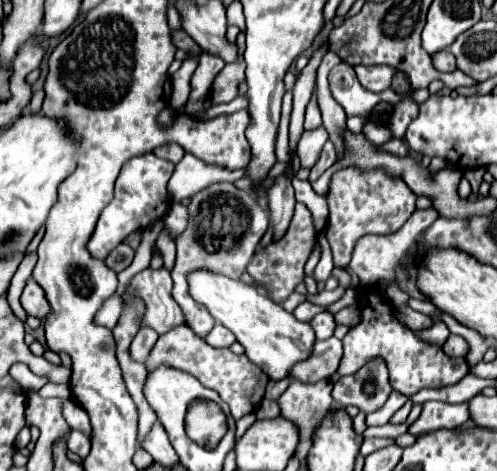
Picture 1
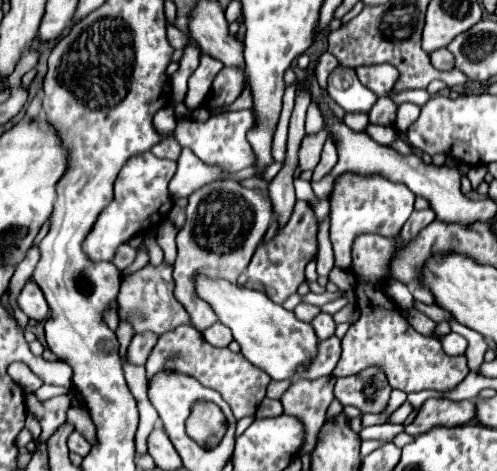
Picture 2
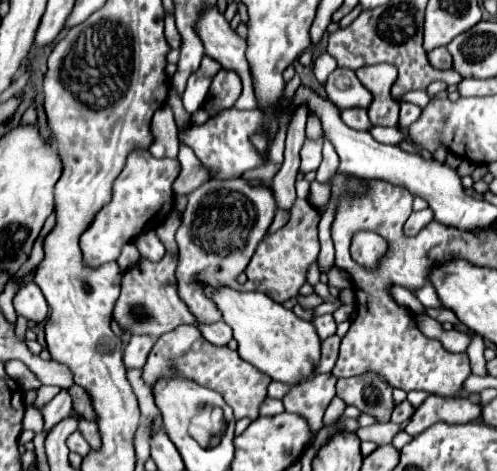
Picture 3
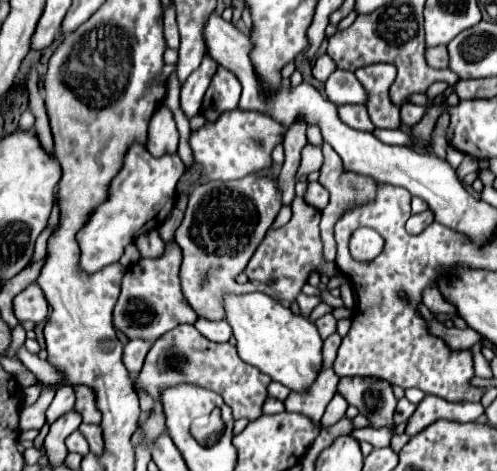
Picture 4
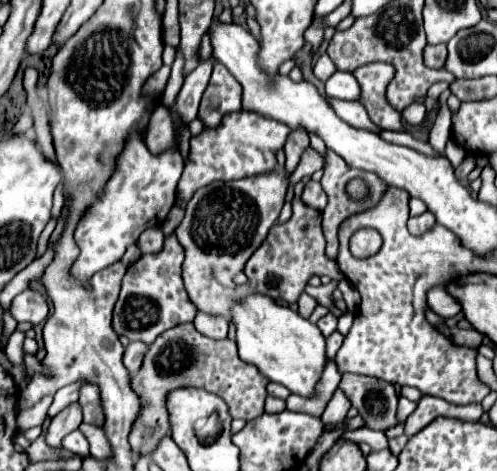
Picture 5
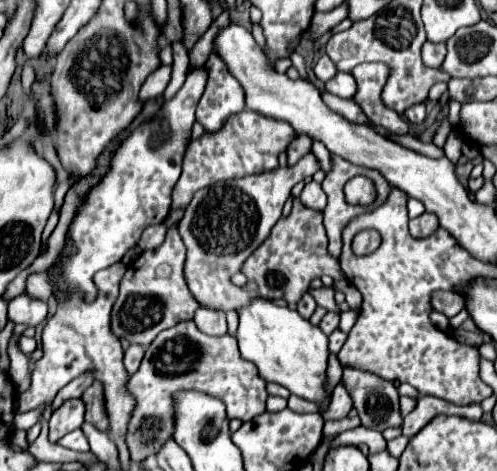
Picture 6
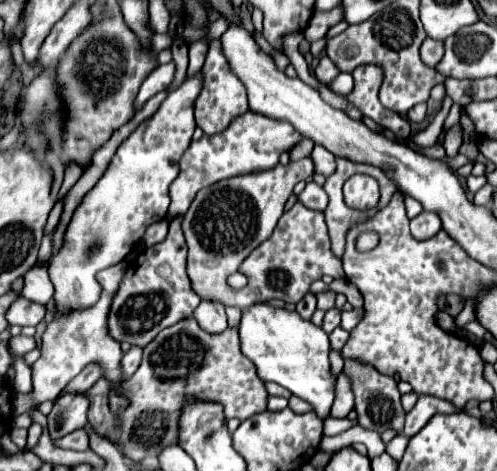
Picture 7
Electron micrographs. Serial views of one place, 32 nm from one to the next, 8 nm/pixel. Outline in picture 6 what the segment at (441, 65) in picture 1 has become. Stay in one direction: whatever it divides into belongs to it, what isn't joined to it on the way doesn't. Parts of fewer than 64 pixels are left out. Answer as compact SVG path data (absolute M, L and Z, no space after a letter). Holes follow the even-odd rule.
M426 42L422 48L422 60L430 68L440 68L440 64L444 62L444 56L446 56L446 44Z

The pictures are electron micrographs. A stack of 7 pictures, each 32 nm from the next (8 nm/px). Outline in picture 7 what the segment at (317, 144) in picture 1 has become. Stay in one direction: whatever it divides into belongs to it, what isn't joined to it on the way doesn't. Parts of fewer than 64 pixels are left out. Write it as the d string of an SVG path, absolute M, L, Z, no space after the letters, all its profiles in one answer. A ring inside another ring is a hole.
M304 158L290 162L288 166L278 164L272 170L228 178L202 188L196 194L188 212L182 216L182 228L188 244L188 278L200 300L218 302L226 308L248 308L248 296L240 296L236 290L232 290L226 278L238 272L248 254L270 238L278 218L284 212L286 200L292 194L292 188L312 174L314 162L312 158Z

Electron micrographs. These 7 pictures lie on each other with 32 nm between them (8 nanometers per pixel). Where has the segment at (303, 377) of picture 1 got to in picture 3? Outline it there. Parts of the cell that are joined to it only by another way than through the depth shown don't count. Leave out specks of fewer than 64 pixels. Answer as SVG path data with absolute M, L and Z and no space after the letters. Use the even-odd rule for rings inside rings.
M334 334L330 338L326 338L320 344L320 364L316 364L316 372L312 372L312 376L330 372L336 364L336 356L338 356L338 348L340 348L340 338Z

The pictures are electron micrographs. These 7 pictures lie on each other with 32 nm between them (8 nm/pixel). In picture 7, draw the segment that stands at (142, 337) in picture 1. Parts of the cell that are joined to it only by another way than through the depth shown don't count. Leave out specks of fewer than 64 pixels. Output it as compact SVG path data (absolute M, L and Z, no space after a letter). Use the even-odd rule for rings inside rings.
M132 346L132 348L124 354L124 358L122 358L124 378L128 378L128 376L132 376L132 374L136 372L136 368L140 366L140 358L142 358L142 348L136 348L136 346Z

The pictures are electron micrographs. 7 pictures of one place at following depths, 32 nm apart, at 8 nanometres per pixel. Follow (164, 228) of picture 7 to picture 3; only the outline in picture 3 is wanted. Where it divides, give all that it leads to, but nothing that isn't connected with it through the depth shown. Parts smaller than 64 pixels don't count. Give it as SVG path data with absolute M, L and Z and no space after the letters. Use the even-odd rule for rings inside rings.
M146 232L138 236L138 250L150 260L150 262L160 262L164 258L164 246L160 244L156 232Z

